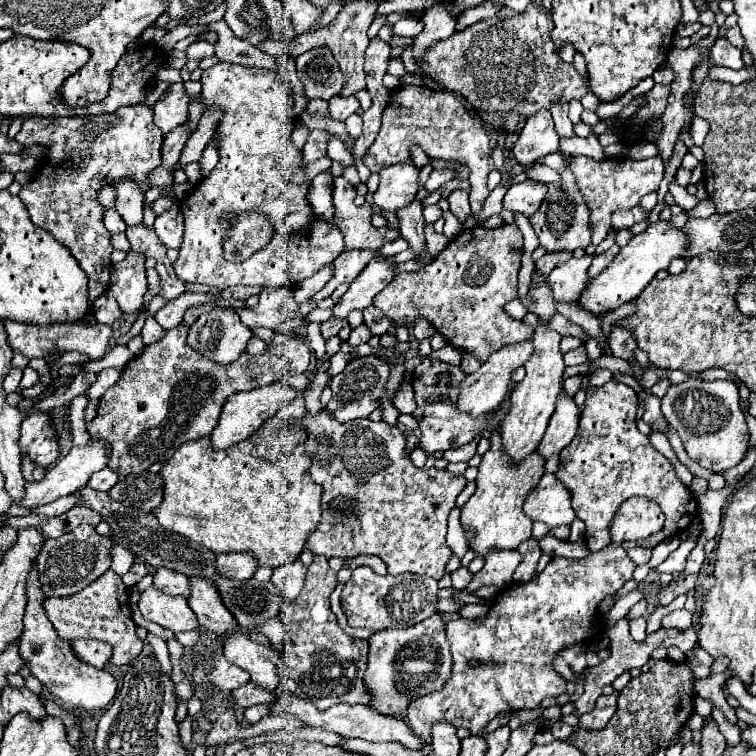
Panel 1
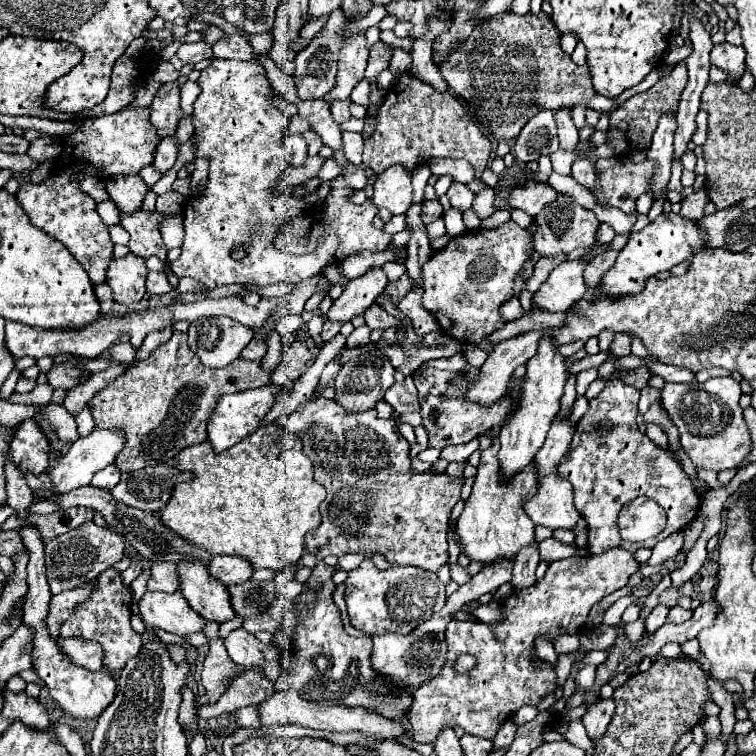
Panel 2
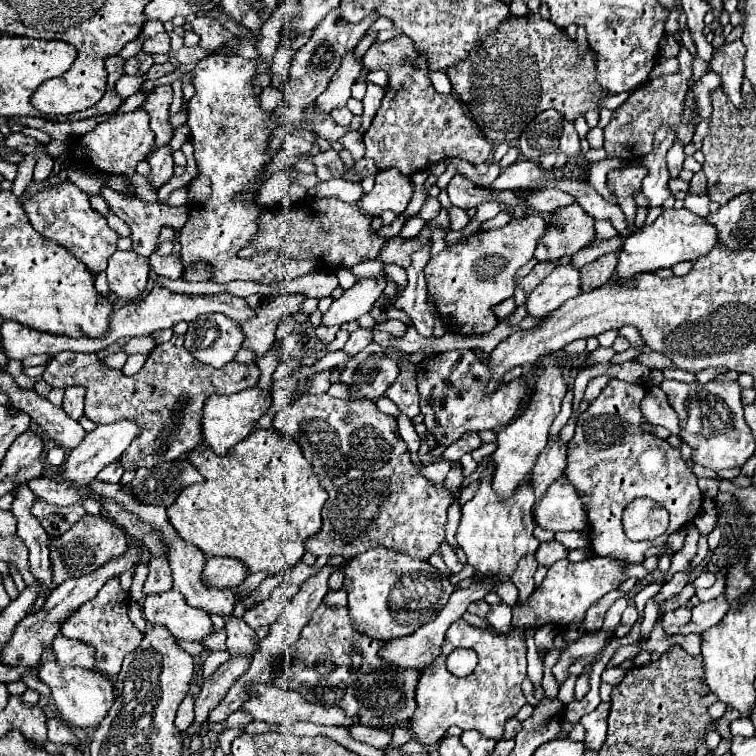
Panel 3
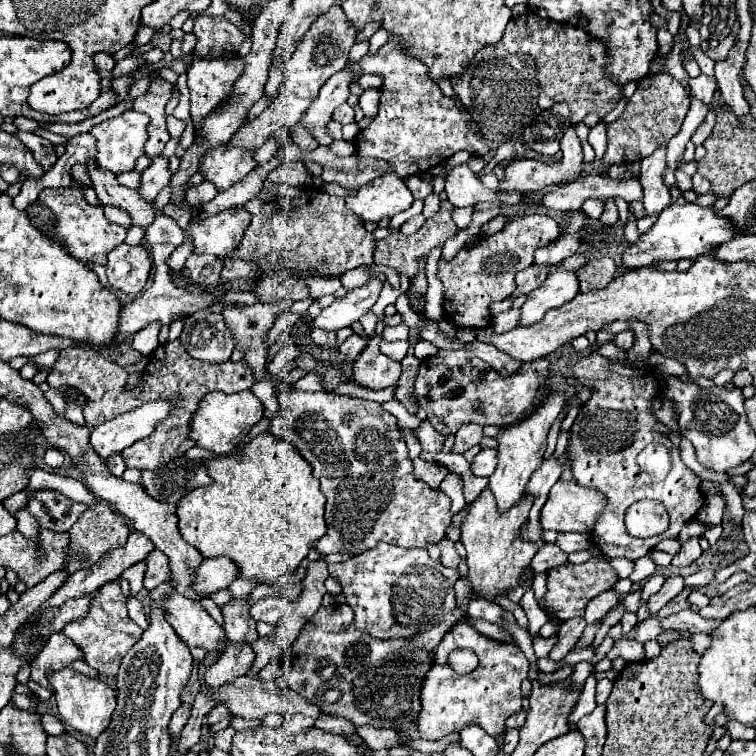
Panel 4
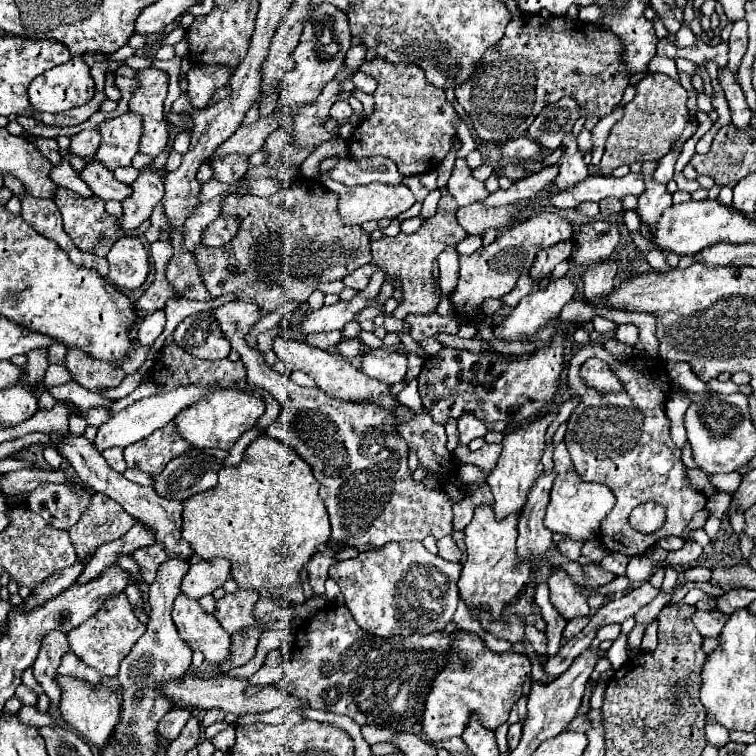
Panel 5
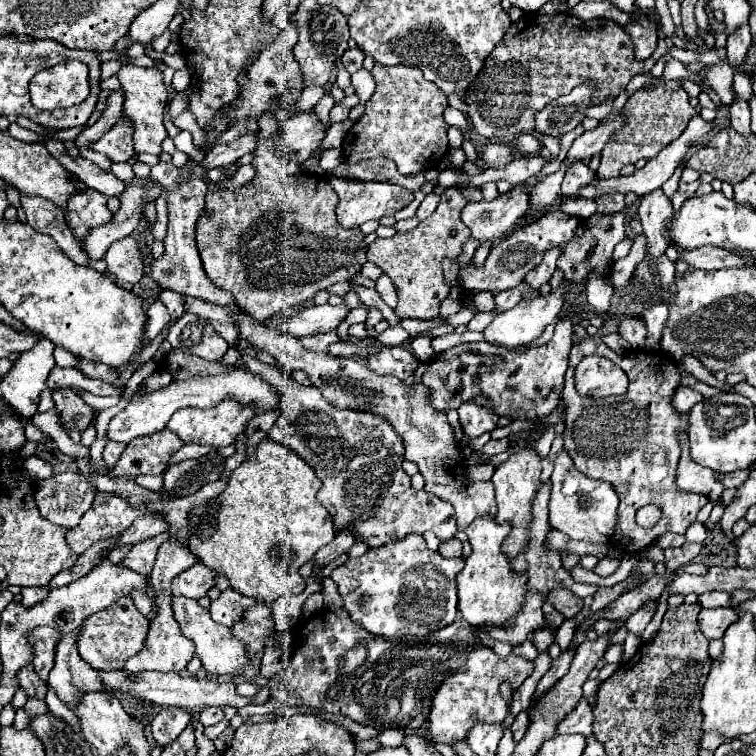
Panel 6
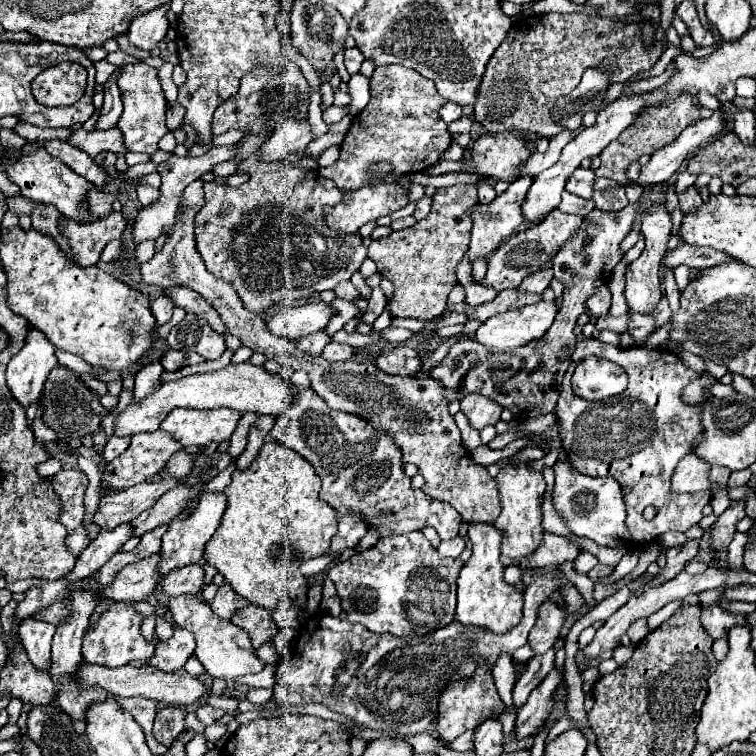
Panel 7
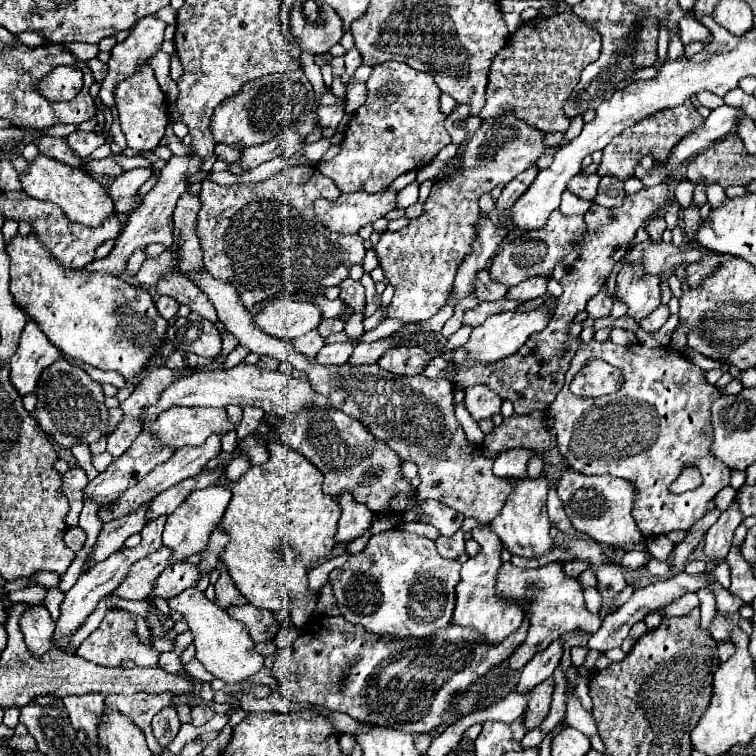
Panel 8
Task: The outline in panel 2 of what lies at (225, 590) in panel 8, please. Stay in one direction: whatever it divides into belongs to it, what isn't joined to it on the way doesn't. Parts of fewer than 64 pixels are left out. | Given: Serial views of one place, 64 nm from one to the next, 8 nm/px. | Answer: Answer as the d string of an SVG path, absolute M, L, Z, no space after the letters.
M236 628L230 632L230 636L224 640L228 656L232 658L232 662L242 664L246 668L262 668L264 674L276 682L278 676L282 674L282 666L280 666L280 656L278 656L278 648L262 644L254 634L246 632L244 628Z

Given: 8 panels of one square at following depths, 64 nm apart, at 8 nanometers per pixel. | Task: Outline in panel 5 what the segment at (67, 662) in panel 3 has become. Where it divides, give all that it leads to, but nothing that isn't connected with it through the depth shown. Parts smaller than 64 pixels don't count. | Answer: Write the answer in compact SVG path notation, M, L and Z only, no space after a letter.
M48 632L42 638L38 658L32 666L36 680L42 684L46 696L50 698L50 704L54 708L60 708L60 700L56 700L56 684L54 684L54 674L60 664L60 656L68 650L68 640L64 632Z

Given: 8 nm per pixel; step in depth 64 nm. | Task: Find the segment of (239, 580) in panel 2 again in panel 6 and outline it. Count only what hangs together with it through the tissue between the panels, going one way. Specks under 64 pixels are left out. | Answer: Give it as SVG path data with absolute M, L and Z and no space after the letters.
M202 562L194 564L176 580L172 580L172 596L186 596L186 598L202 598L214 586L214 570L206 568Z

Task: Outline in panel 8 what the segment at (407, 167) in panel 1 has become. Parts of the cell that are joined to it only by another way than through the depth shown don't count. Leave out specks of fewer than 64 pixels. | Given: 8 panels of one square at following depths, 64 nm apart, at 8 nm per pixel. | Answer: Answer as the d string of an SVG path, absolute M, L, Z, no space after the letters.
M380 190L376 194L340 194L336 200L320 198L314 202L314 214L330 232L356 234L362 226L372 224L394 210L394 196L396 190Z

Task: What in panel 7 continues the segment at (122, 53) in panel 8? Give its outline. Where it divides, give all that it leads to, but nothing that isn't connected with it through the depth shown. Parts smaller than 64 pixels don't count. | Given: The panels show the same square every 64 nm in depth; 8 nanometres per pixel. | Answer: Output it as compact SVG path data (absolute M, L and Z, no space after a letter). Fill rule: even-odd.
M170 6L156 8L148 14L138 16L136 20L132 20L132 24L128 28L128 38L134 48L146 50L146 52L152 52L154 48L158 48L158 44L164 40L166 30L168 30L168 20L164 16L168 8ZM116 66L114 74L104 84L104 108L98 116L96 130L108 130L108 128L116 126L116 122L122 114L122 100L120 100L120 90L118 90L118 84L116 84L122 70L124 70L124 66Z

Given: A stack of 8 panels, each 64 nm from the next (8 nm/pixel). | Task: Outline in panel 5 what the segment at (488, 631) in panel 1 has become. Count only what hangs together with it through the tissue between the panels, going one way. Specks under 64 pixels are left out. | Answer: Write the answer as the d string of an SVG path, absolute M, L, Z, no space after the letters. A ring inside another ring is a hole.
M594 562L588 564L588 566L584 566L584 572L588 574L588 582L586 582L586 586L592 586L592 588L604 586L604 584L608 584L608 582L612 582L612 580L616 578L614 574L604 572L604 570L602 570L600 566L596 566ZM564 570L554 572L548 584L550 584L550 602L566 620L588 614L590 606L586 602L586 596L580 594L580 586L576 586ZM460 630L460 636L456 636L456 652L464 652L466 656L450 660L448 668L440 672L428 694L422 726L430 742L444 742L452 736L462 736L472 716L478 716L482 726L496 730L508 720L512 704L516 704L524 684L530 680L532 664L526 654L514 650L504 654L490 652L472 632Z

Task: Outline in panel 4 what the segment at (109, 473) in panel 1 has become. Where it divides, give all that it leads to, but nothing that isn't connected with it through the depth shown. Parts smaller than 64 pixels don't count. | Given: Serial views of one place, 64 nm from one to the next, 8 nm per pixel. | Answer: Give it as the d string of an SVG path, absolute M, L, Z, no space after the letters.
M116 452L114 456L108 456L108 458L106 458L106 464L108 464L110 472L114 472L116 476L122 476L122 472L126 470L126 464L124 464L120 452Z

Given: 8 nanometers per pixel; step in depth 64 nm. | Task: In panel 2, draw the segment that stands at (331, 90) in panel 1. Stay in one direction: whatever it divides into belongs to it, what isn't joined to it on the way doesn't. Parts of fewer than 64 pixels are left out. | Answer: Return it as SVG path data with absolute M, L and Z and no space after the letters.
M374 6L366 16L362 16L356 22L346 22L344 12L334 10L328 16L328 22L324 24L324 28L314 36L314 40L296 54L296 72L294 72L294 82L296 82L296 90L298 90L298 98L300 100L314 100L314 98L322 98L324 94L328 94L334 86L334 78L336 78L336 64L338 64L338 54L340 48L344 44L344 40L348 40L348 36L356 36L356 32L364 32L368 30L368 26L376 26L382 18L386 16L384 6Z

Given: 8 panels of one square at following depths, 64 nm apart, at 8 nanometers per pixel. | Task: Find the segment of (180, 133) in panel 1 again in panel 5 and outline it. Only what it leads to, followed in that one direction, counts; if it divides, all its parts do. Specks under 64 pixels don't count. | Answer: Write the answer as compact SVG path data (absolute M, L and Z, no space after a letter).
M146 170L130 188L132 194L122 200L122 216L118 218L122 234L132 234L152 214L164 196L164 180L156 170Z

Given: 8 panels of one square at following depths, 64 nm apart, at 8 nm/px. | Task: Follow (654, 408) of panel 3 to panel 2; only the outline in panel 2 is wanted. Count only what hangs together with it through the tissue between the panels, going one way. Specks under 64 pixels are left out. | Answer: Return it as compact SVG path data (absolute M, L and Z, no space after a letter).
M647 386L646 388L642 389L640 392L640 399L638 402L638 410L639 413L644 415L651 404L661 401L661 391Z

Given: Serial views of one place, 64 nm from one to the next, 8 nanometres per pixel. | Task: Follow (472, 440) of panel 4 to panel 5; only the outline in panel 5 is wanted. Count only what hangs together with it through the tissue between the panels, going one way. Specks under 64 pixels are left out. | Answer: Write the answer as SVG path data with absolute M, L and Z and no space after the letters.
M464 412L460 418L458 418L458 430L460 430L460 442L462 444L468 444L470 440L474 438L480 438L488 432L486 428L486 422L476 418L472 412Z

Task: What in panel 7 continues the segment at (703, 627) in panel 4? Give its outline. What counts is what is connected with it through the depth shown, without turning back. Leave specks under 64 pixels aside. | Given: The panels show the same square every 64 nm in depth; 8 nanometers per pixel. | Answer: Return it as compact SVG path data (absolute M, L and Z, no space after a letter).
M716 604L702 612L702 626L704 626L704 630L706 630L714 640L726 638L728 632L730 632L730 628L732 628L734 624L744 626L744 624L746 624L746 618L744 618L742 614L732 614L732 612L720 610Z

